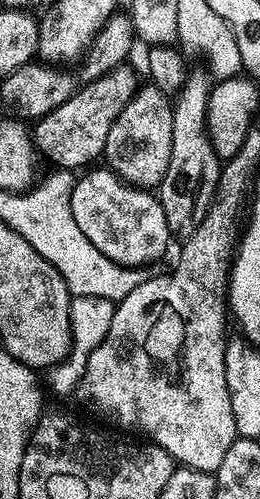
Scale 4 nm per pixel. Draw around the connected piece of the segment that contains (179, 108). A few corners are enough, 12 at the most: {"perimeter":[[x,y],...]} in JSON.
{"perimeter":[[211,80],[172,101],[159,199],[174,237],[203,222],[221,177],[205,125]]}

